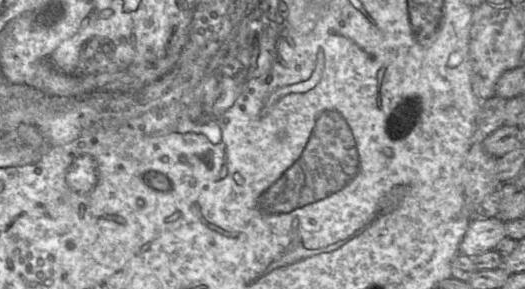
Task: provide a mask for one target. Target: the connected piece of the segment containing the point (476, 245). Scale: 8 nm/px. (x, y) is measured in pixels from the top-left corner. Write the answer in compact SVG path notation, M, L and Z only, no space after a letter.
M472 218L459 245L459 252L469 257L495 249L506 237L504 222L497 218Z

